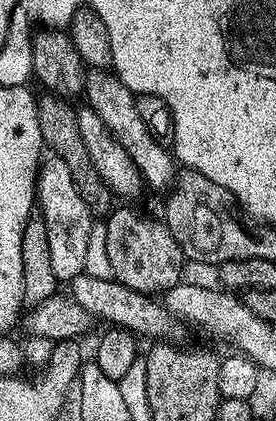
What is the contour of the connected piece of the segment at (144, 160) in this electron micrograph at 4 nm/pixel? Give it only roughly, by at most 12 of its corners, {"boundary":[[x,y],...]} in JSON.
{"boundary":[[113,71],[87,72],[89,108],[128,151],[143,182],[165,190],[175,158]]}

